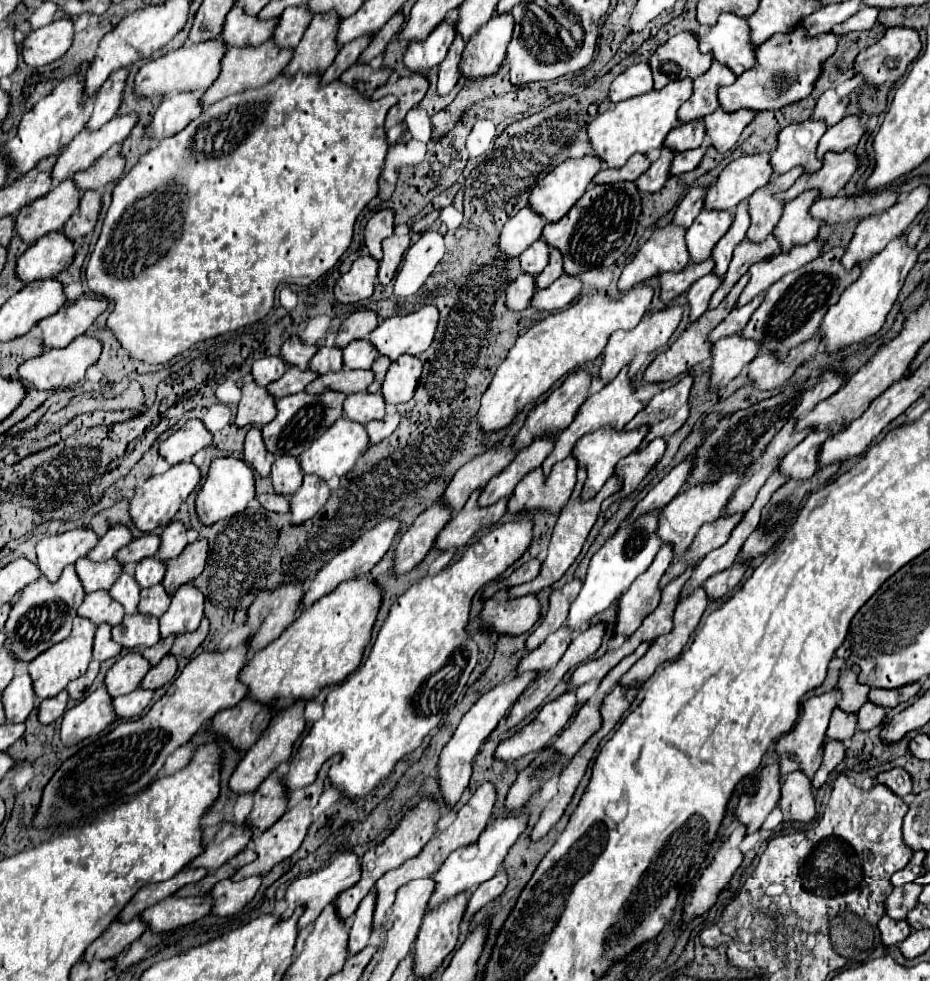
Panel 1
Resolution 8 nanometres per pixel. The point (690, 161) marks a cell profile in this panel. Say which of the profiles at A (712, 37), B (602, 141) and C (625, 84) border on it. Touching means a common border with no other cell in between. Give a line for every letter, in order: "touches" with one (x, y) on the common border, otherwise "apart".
A: apart
B: apart
C: apart

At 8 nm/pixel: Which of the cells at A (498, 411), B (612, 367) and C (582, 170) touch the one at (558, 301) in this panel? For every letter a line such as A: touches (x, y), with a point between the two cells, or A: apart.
A: touches (568, 304)
B: apart
C: apart

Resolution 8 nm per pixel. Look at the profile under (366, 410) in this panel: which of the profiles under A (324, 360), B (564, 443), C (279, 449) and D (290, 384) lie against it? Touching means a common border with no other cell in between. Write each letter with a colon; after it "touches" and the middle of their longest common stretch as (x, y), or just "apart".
A: apart
B: apart
C: touches (342, 406)
D: apart

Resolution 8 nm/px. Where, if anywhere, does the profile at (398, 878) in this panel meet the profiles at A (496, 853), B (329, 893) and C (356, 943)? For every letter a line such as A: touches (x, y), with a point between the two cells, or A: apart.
A: touches (458, 849)
B: apart
C: touches (373, 910)

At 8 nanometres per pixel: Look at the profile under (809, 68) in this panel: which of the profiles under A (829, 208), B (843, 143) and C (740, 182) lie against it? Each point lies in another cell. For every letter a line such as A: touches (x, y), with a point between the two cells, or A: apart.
A: apart
B: apart
C: apart

